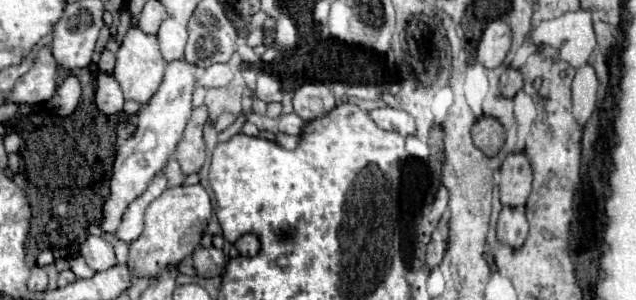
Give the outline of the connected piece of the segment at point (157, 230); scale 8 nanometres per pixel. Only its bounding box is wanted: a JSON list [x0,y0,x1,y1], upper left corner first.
[127,183,211,277]

